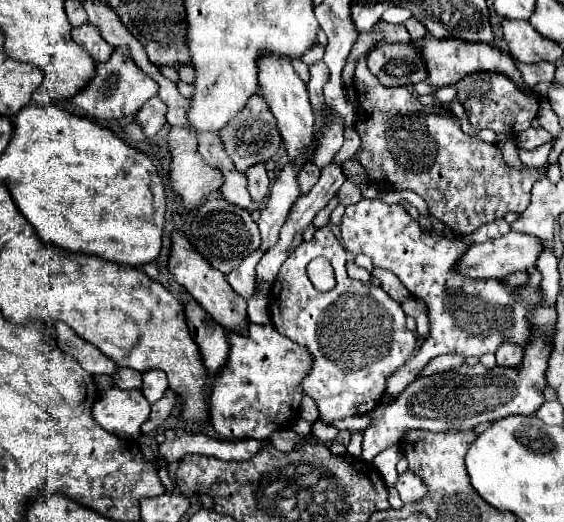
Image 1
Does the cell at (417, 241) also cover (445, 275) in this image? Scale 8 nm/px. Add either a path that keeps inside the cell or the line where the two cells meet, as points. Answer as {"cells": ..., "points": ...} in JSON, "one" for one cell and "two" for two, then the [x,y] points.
{"cells":"one","points":[[434,259]]}

